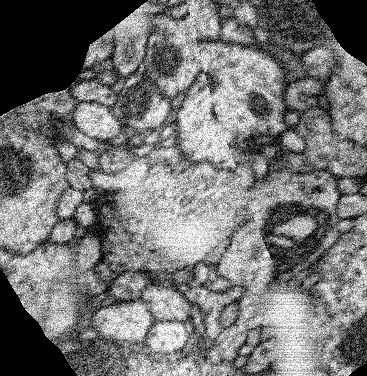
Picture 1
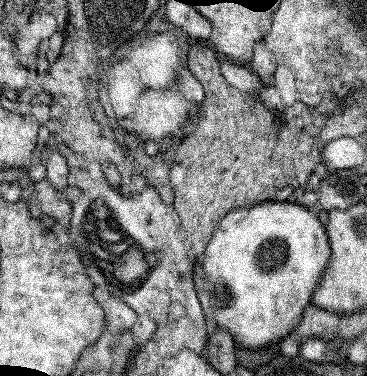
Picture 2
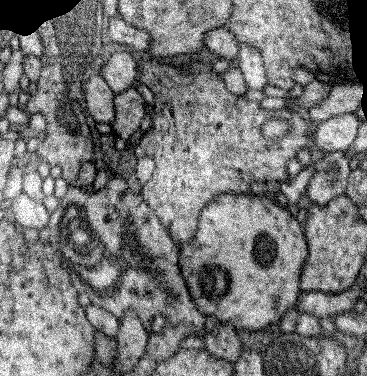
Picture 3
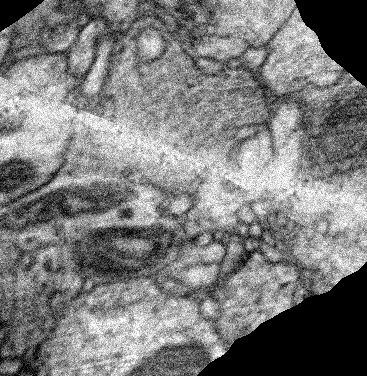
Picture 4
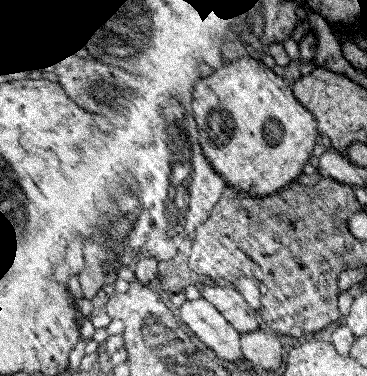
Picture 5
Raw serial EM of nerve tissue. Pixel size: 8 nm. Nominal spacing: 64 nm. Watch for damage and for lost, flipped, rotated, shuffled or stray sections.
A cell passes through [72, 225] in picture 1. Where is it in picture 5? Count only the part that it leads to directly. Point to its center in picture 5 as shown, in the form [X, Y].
[343, 338]

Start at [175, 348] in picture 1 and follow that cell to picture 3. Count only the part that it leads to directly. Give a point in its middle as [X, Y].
[99, 100]

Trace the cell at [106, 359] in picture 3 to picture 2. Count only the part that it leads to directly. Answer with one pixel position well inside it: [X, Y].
[123, 353]

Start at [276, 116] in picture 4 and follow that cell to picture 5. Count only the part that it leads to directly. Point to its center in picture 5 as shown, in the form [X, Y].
[261, 348]

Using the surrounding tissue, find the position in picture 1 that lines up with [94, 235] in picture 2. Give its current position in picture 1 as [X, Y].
[283, 266]

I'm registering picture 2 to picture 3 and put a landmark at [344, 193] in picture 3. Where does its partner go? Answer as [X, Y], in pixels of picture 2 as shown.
[362, 201]

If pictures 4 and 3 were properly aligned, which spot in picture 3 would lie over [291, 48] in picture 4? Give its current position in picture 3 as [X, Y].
[195, 7]

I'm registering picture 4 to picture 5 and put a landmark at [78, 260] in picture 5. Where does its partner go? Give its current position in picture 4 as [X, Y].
[191, 270]

